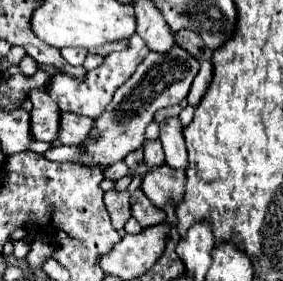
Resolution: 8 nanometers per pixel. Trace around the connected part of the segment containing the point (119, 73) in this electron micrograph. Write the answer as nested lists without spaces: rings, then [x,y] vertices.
[[[134,34],[134,38],[130,38],[130,42],[128,42],[128,48],[108,54],[100,68],[88,72],[84,82],[72,80],[70,76],[64,76],[64,74],[56,74],[56,76],[52,76],[52,82],[46,88],[46,92],[54,98],[54,102],[62,110],[82,114],[82,116],[88,116],[88,118],[98,118],[98,114],[102,114],[102,110],[106,110],[106,106],[114,98],[114,92],[118,90],[118,86],[122,86],[134,74],[134,70],[146,58],[148,52],[150,50],[148,50],[146,42],[142,42],[142,38],[138,38],[138,34]]]

